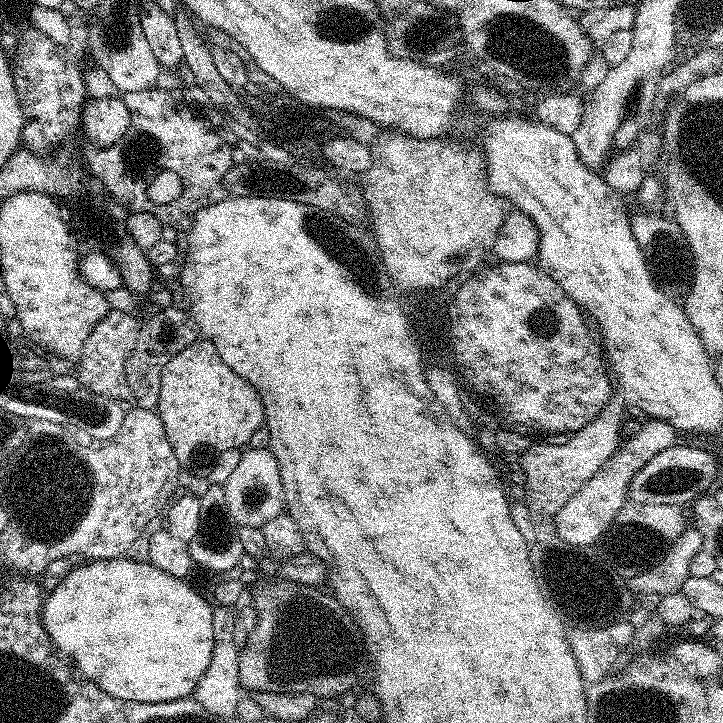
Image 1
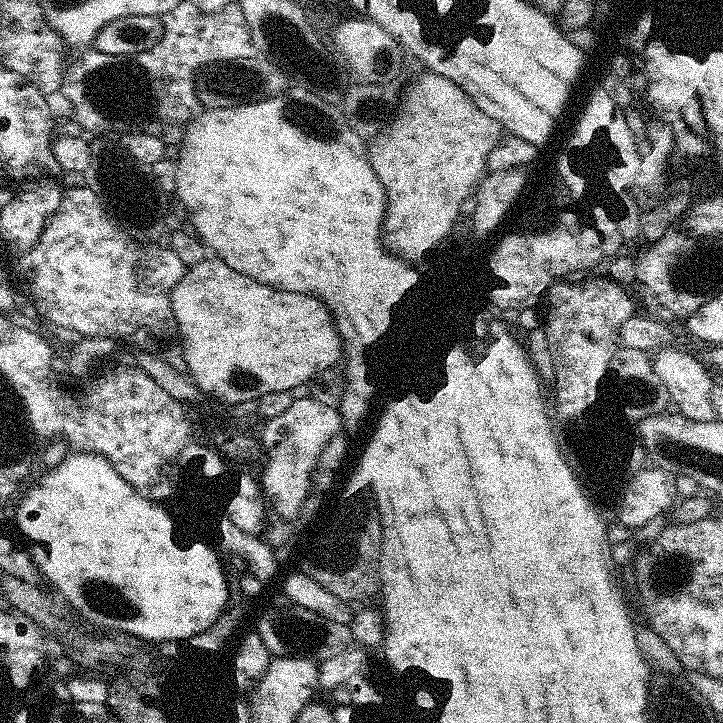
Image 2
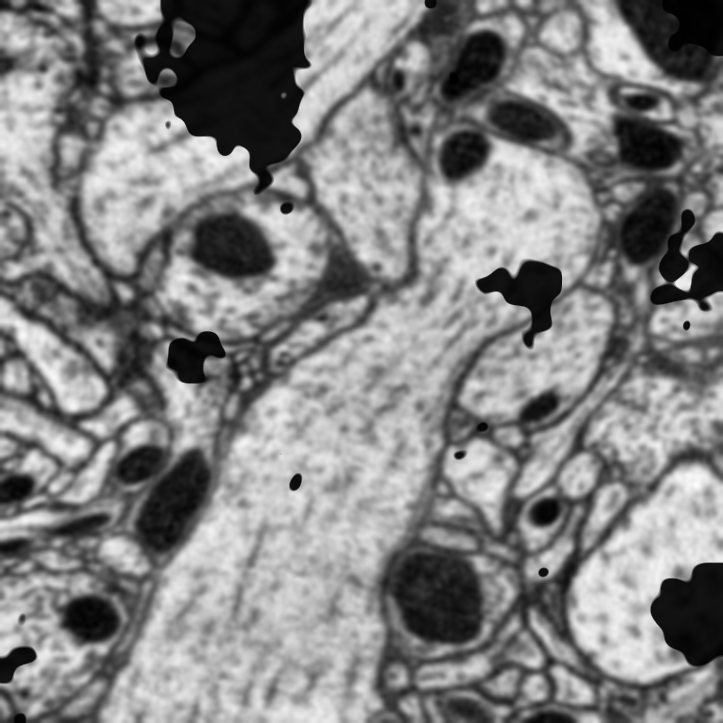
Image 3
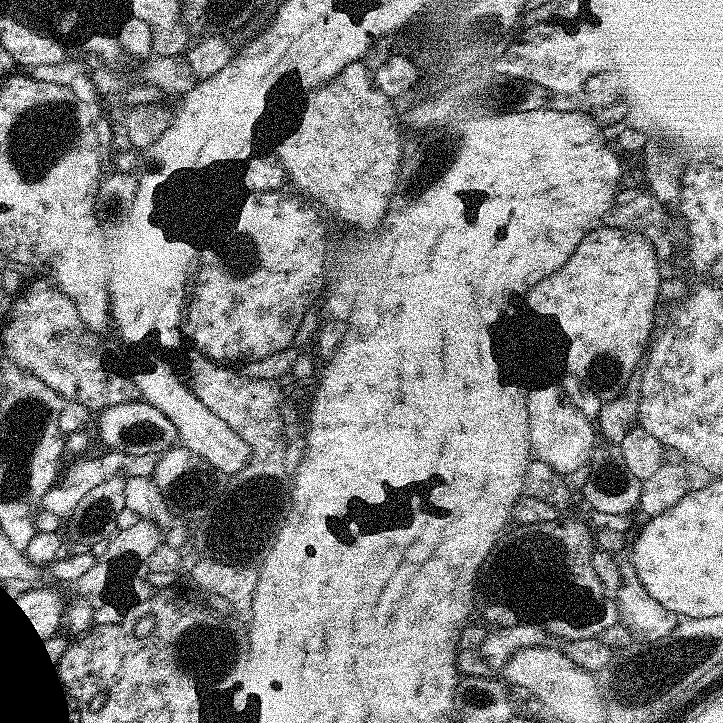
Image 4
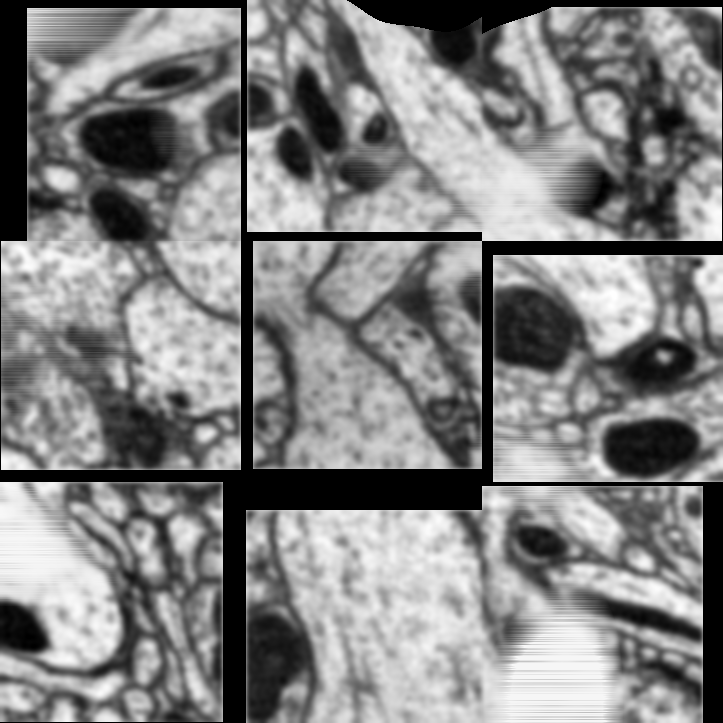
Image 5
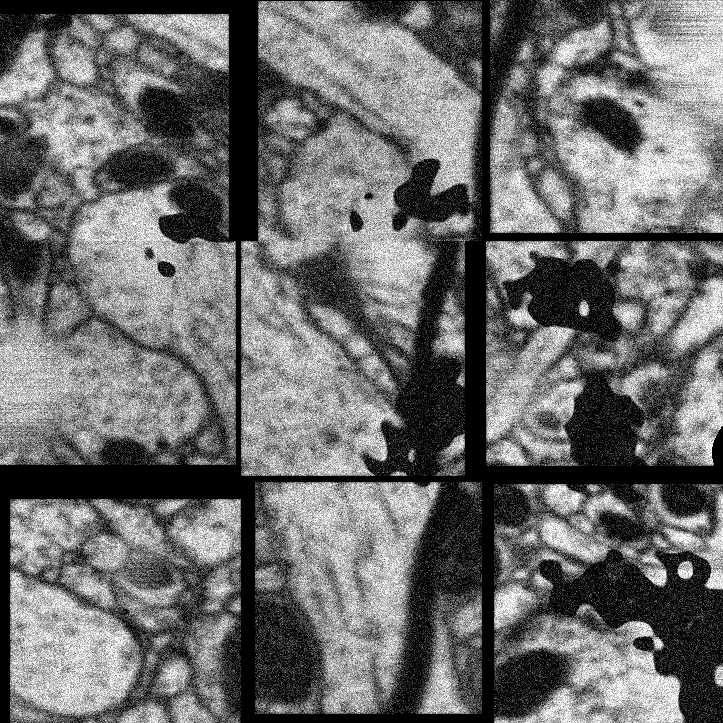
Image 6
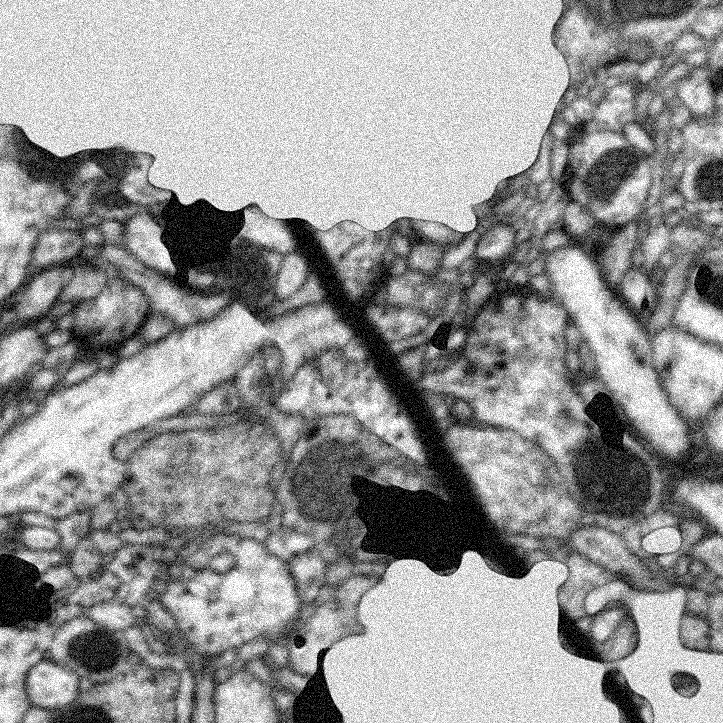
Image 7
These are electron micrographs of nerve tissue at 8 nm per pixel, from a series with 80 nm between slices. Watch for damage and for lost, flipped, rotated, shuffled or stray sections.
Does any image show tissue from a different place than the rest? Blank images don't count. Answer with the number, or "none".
7

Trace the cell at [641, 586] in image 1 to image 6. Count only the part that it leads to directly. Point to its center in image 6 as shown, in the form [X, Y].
[566, 496]

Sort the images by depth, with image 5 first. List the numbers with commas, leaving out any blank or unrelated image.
5, 2, 3, 6, 4, 1

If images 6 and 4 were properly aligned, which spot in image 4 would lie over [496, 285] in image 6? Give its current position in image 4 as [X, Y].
[178, 290]

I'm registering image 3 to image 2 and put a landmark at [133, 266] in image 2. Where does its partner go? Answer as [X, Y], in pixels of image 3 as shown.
[641, 288]

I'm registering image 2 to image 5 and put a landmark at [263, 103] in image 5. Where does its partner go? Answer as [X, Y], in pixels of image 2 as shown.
[250, 77]

